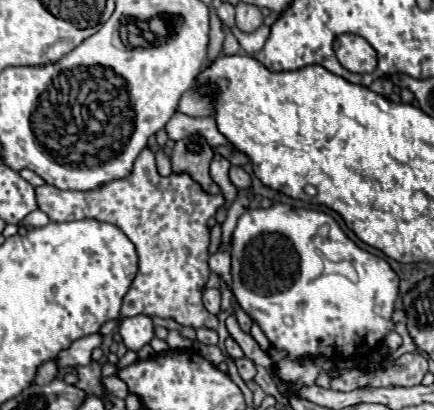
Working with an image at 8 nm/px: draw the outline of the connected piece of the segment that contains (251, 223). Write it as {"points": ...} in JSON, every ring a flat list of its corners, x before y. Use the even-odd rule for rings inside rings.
{"points":[[276,203,268,209,248,209,240,215,232,233,232,293,240,307,260,325,270,343,286,351,292,359,328,357,330,361,338,361,374,349,390,331,394,331,392,313,398,285,400,279,388,261,360,249,346,237,336,219,324,211,296,209,284,203],[320,227,328,227,328,233,320,235],[324,259,346,261,358,271,358,282,350,281,340,273,324,273]]}

